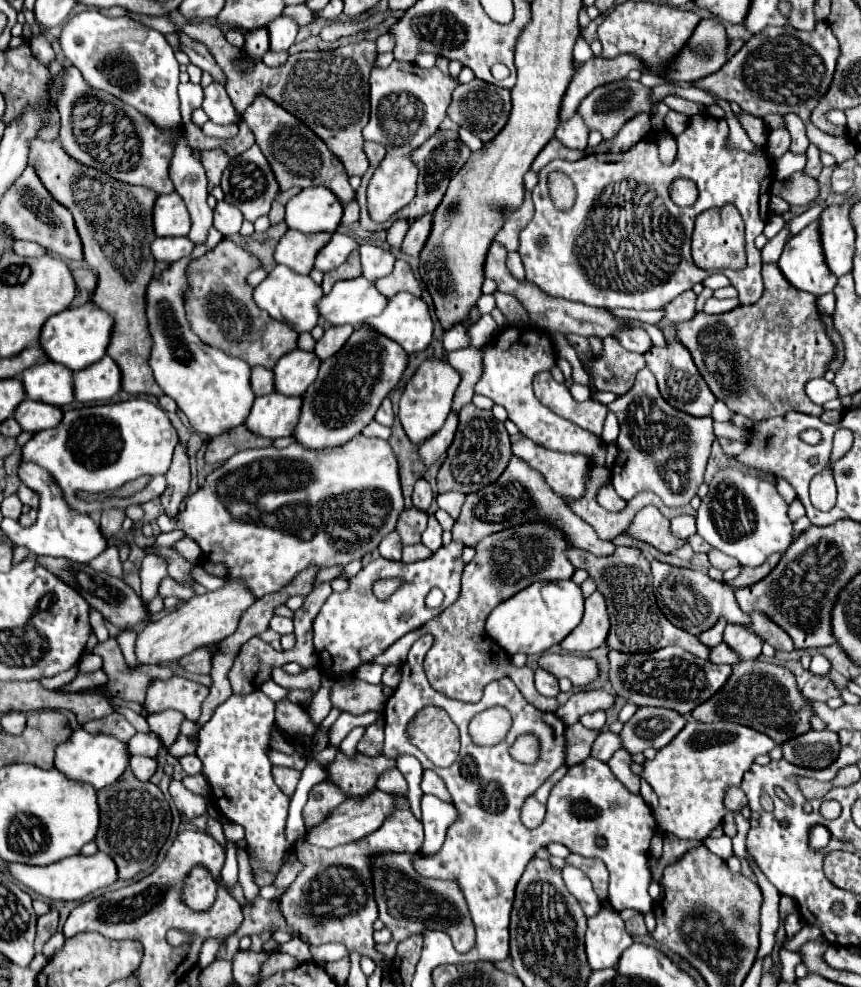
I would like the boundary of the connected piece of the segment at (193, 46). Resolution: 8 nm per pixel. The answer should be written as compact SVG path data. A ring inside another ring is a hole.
M180 34L180 42L182 42L182 50L188 54L190 62L200 66L202 70L210 72L214 82L218 84L226 84L226 74L220 70L220 66L214 62L214 56L210 56L210 52L206 50L206 46L190 40L186 34Z

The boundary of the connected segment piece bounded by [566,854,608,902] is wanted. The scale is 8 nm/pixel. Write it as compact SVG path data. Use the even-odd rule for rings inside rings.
M570 854L566 858L568 866L580 868L594 884L594 892L602 902L606 902L606 890L608 890L608 870L600 858L584 858L578 854Z

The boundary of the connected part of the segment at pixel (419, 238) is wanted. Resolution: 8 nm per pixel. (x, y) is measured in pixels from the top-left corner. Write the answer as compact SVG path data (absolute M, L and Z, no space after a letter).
M426 214L410 226L410 230L406 232L406 238L402 242L402 252L406 252L408 256L414 256L414 258L420 254L426 238L430 234L430 220L432 220L432 216Z

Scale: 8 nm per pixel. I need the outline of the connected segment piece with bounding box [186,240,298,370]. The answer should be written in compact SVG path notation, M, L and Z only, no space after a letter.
M222 240L214 250L190 262L190 292L186 296L186 312L192 330L202 338L202 342L220 348L230 356L238 356L250 366L260 364L272 370L286 352L296 350L298 334L284 322L274 322L274 318L270 318L266 312L258 312L258 306L254 306L252 288L244 280L256 268L260 268L256 256L238 248L230 240Z

